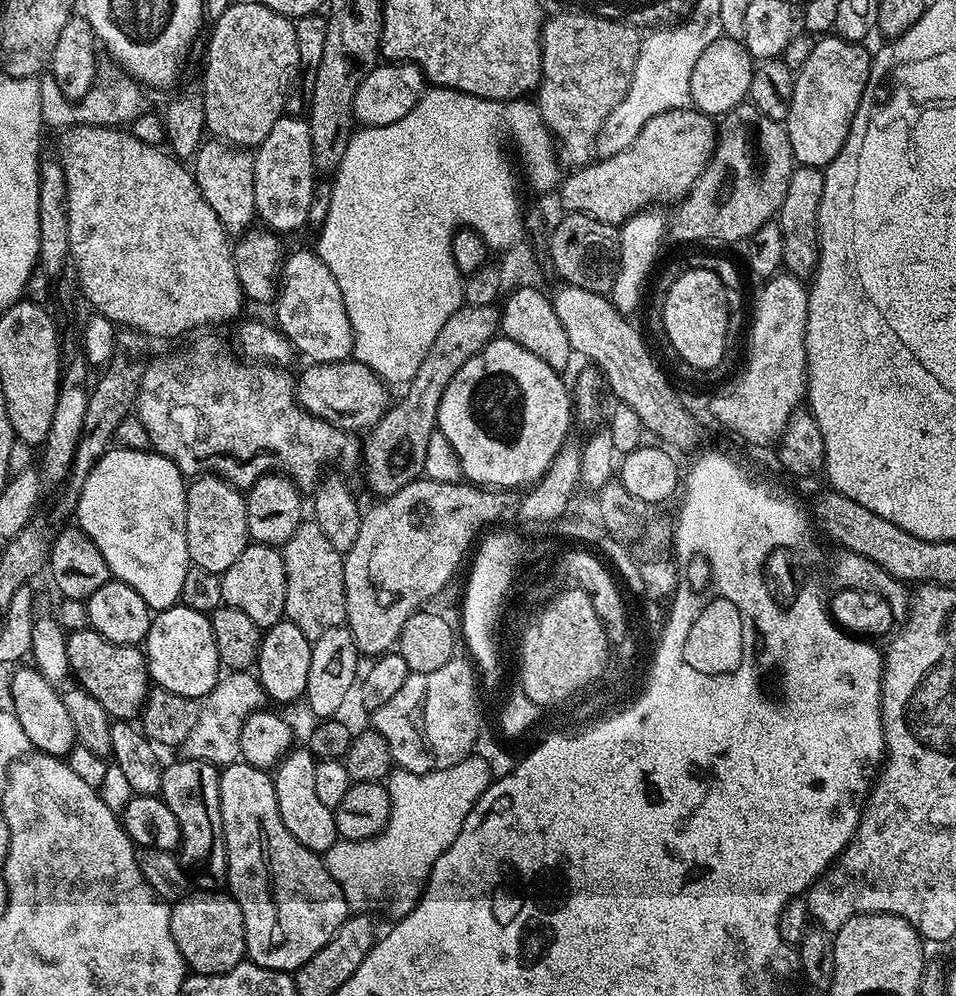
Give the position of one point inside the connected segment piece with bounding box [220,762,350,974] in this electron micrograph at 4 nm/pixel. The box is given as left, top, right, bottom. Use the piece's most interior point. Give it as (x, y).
(291, 906)

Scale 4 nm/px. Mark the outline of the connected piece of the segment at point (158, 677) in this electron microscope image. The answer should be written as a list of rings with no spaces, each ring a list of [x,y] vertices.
[[[182,603],[163,609],[153,619],[142,651],[148,662],[151,683],[174,694],[203,698],[221,679],[222,665],[218,658],[218,646],[214,642],[211,619],[205,613],[188,609]]]

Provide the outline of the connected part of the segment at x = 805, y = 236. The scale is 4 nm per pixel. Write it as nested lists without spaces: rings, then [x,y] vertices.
[[[793,167],[786,186],[786,198],[778,213],[782,230],[782,268],[789,276],[807,281],[820,261],[820,203],[824,189],[824,173],[819,168]]]

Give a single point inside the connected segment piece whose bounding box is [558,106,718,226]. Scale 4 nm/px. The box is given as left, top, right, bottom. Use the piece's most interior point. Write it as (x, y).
(671, 151)

